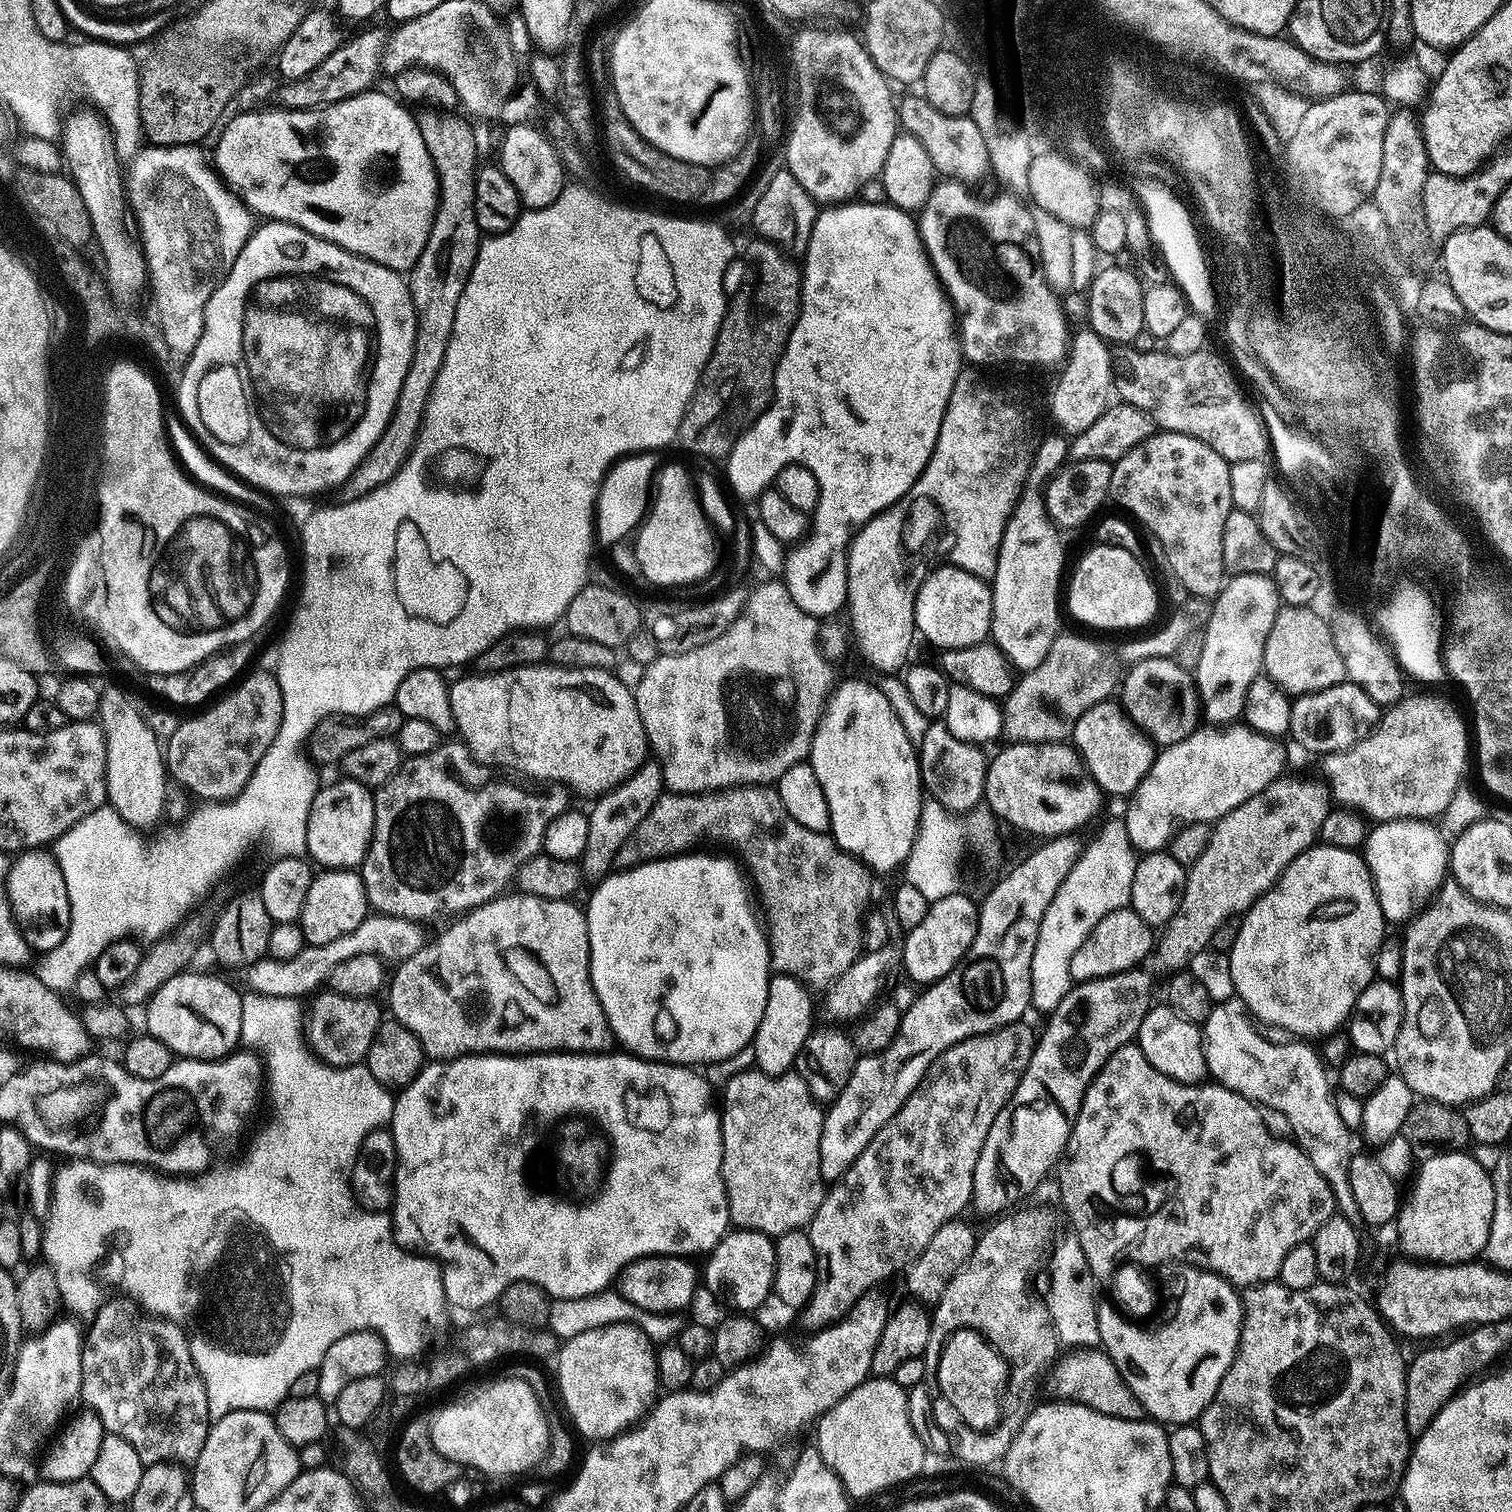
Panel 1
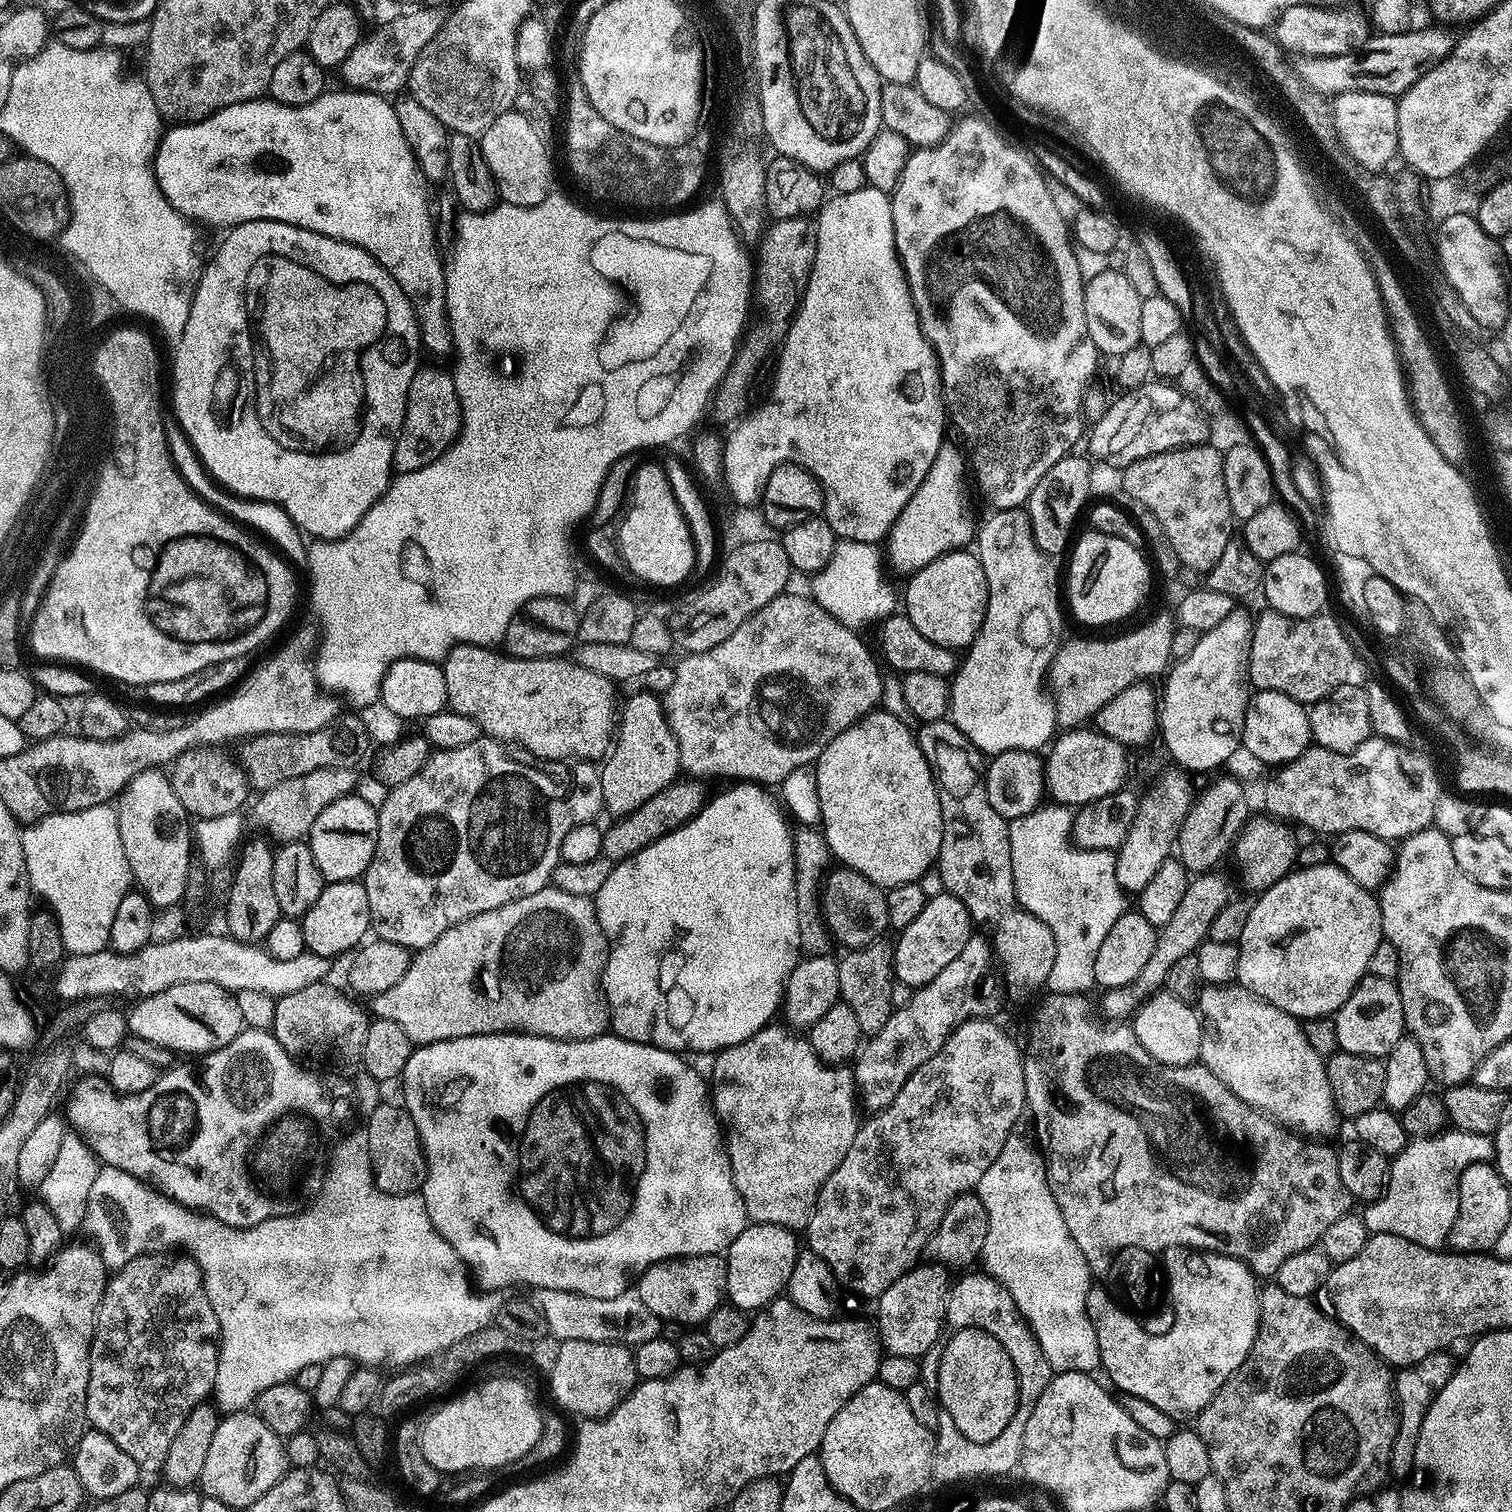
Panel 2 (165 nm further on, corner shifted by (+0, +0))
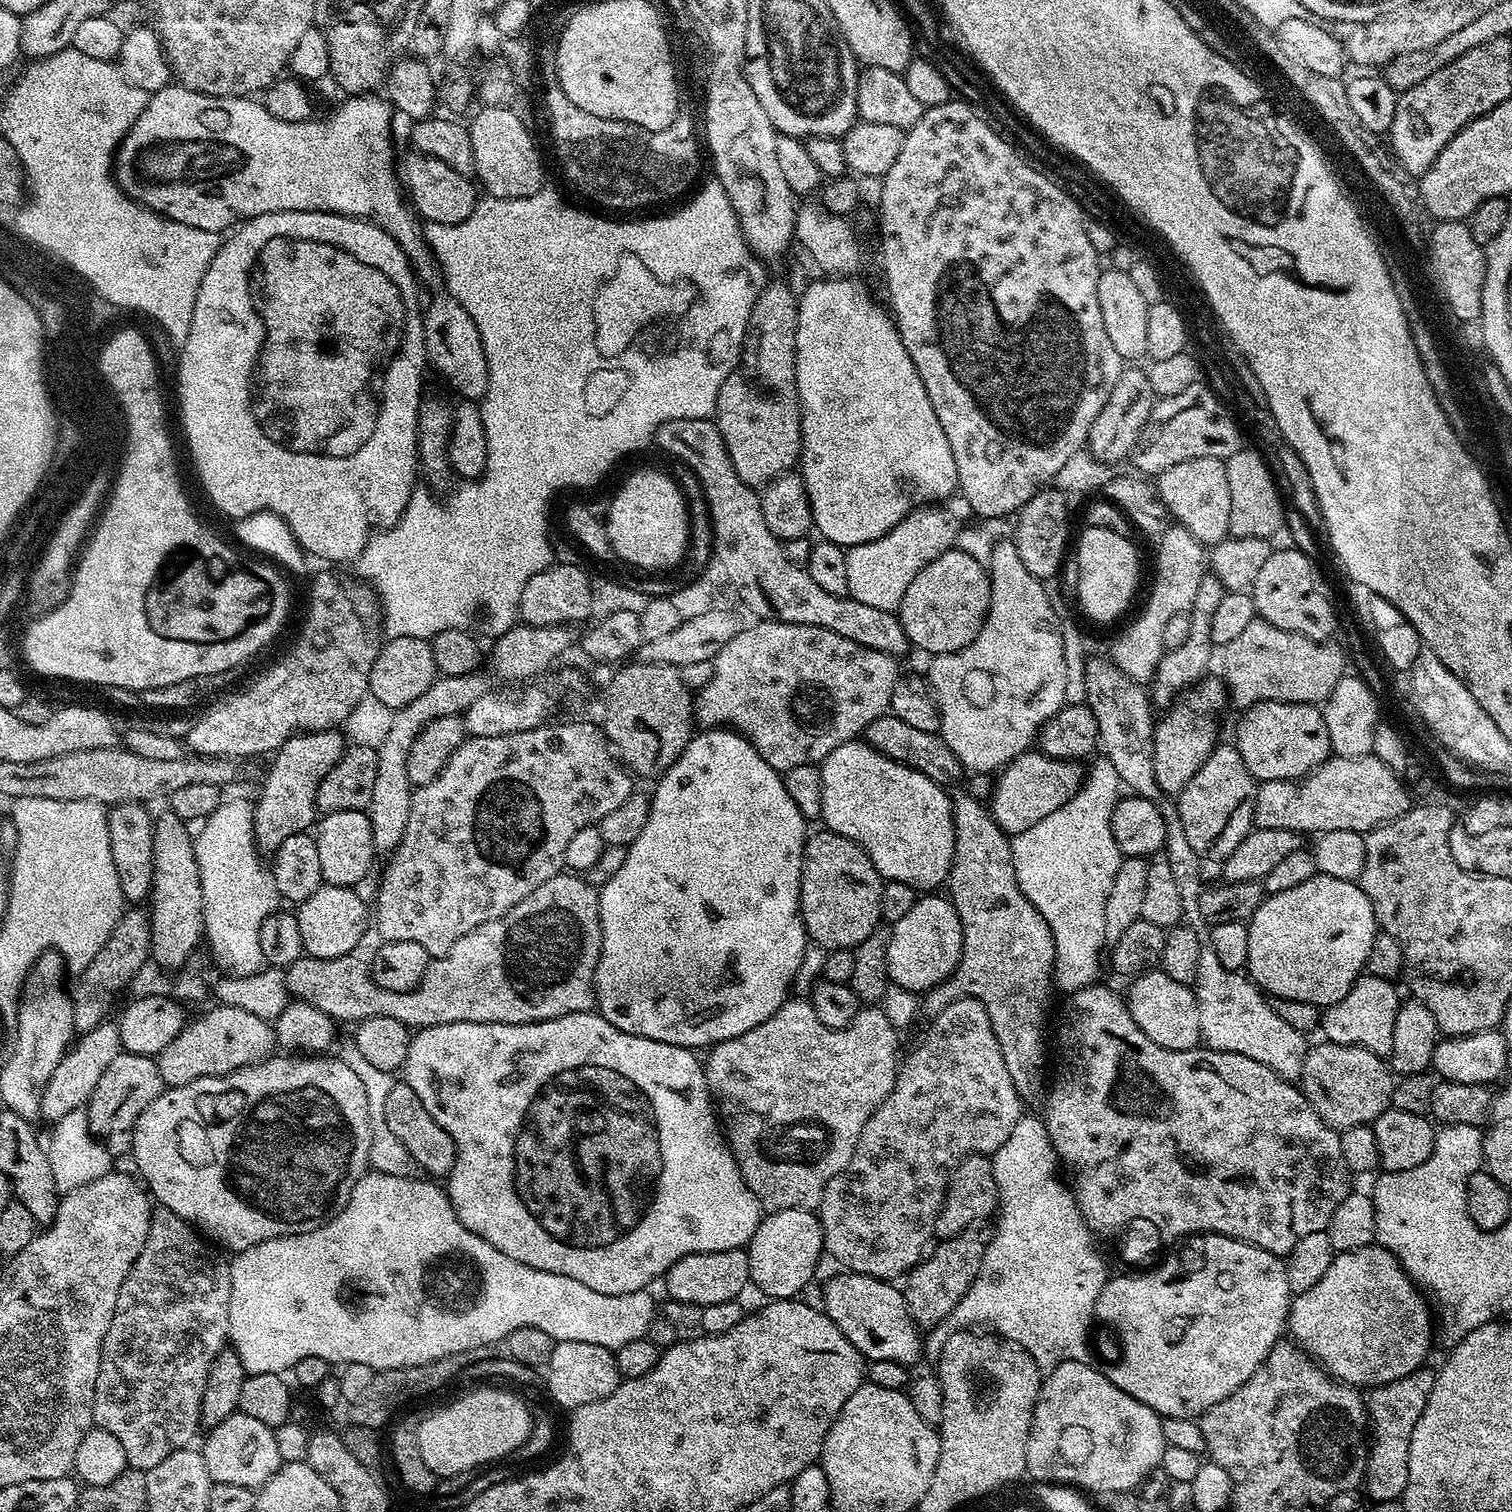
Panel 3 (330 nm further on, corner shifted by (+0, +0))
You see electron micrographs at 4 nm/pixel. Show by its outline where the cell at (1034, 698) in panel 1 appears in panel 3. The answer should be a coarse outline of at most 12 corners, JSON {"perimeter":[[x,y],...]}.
{"perimeter":[[1165,527],[1156,577],[1140,617],[1110,660],[1147,685],[1165,654],[1162,633],[1192,610],[1206,548],[1190,530]]}

